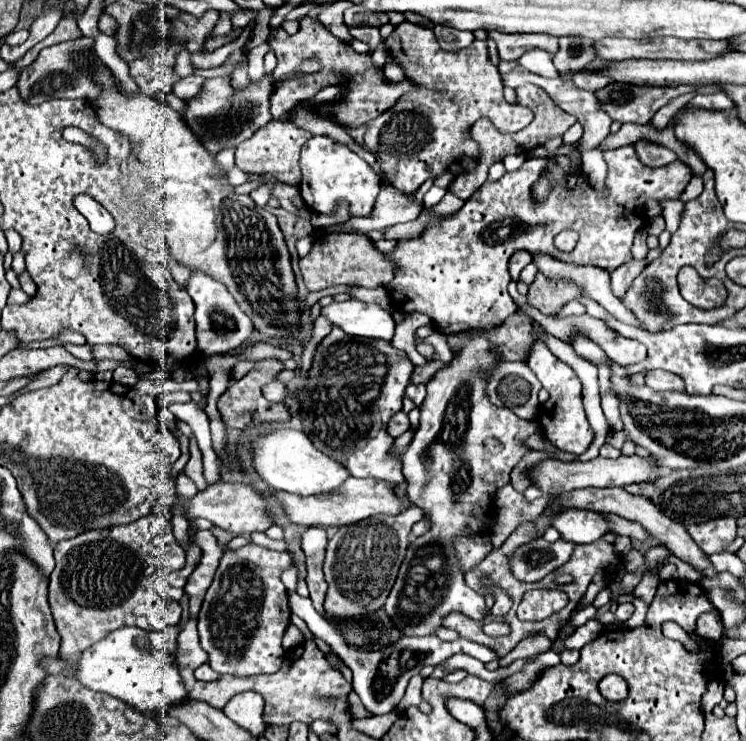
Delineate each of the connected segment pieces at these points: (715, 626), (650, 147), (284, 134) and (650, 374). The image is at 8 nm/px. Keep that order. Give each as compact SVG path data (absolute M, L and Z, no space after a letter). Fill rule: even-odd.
M702 614L696 622L696 632L700 632L700 636L704 638L720 638L722 632L722 624L716 616L712 614Z
M638 140L636 142L636 152L640 156L640 160L648 166L654 166L654 168L660 168L660 166L666 166L670 162L676 160L676 154L664 146L658 146L654 142L648 142L648 140Z
M272 120L268 126L262 126L254 138L250 138L248 142L244 142L242 146L236 148L236 166L242 172L256 172L256 174L270 174L276 180L280 180L282 184L290 184L290 186L300 186L300 148L306 144L306 140L310 138L310 132L296 128L290 120L284 122L276 122Z
M648 370L644 376L646 376L646 386L650 386L652 390L684 390L682 378L672 372Z

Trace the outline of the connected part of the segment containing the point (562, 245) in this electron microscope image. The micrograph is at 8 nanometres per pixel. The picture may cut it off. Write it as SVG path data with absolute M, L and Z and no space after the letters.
M564 230L564 232L560 232L560 234L556 236L554 242L556 242L556 248L558 248L558 250L570 252L570 250L576 246L576 242L578 242L578 234L572 232L572 230Z

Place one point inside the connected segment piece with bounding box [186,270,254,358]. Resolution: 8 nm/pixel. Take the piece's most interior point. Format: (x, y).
(221, 326)

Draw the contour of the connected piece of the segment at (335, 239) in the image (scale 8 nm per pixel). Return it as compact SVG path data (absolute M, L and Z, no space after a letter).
M324 232L314 240L308 256L300 258L302 278L310 292L324 290L328 286L338 286L338 284L364 286L364 288L386 286L394 274L394 266L390 264L392 262L388 262L388 258L376 250L376 246L368 236L342 234L342 232Z

